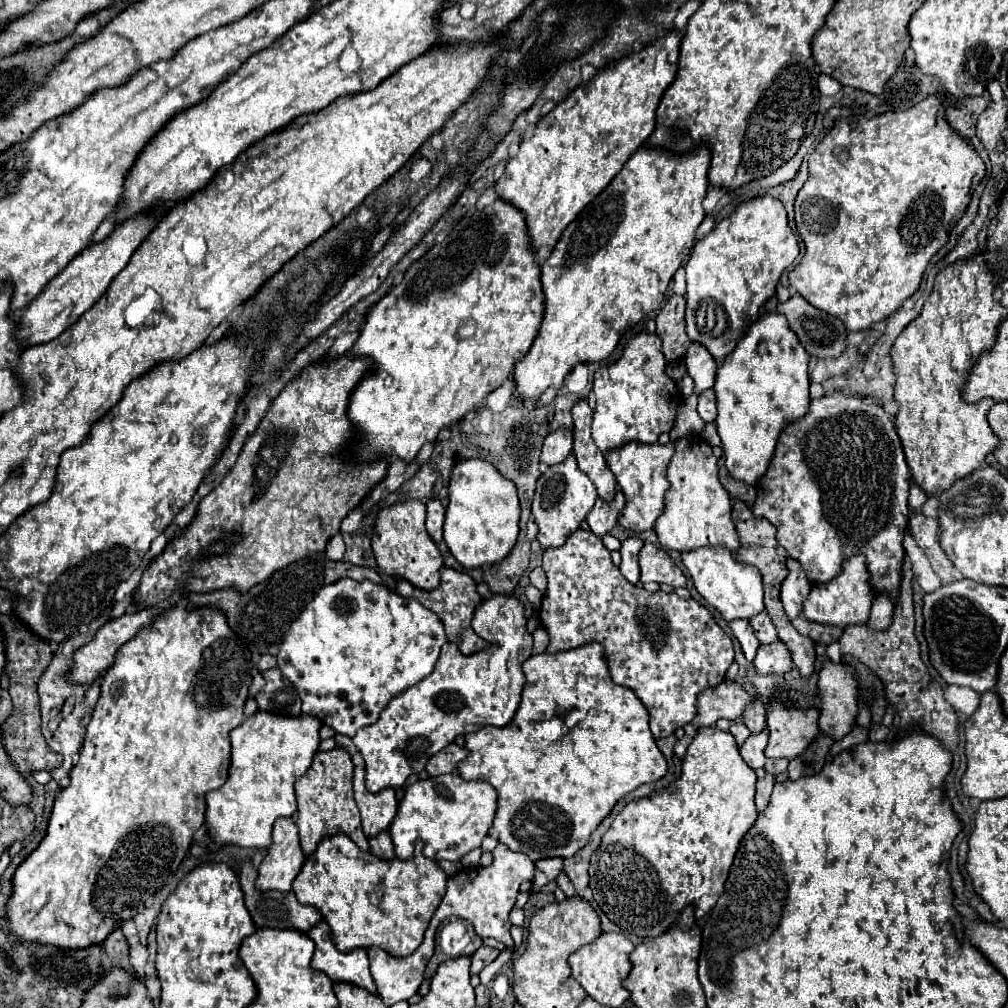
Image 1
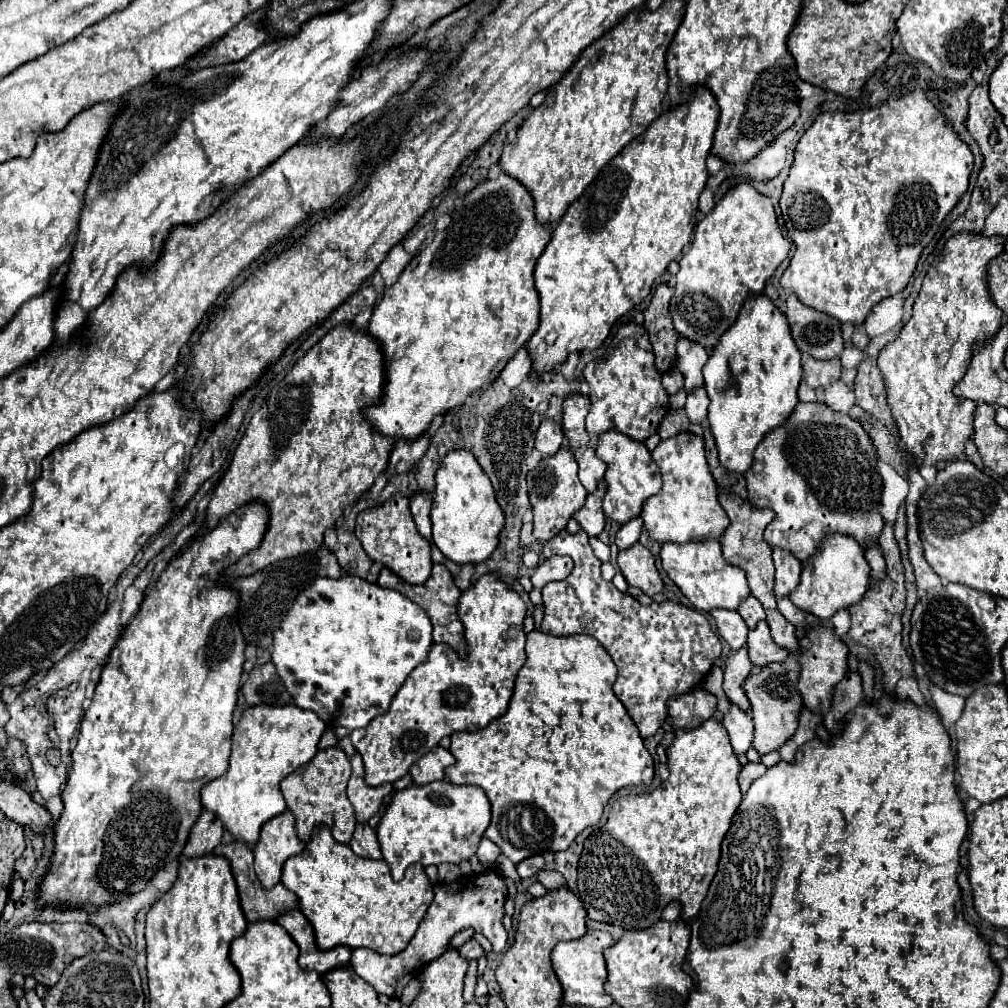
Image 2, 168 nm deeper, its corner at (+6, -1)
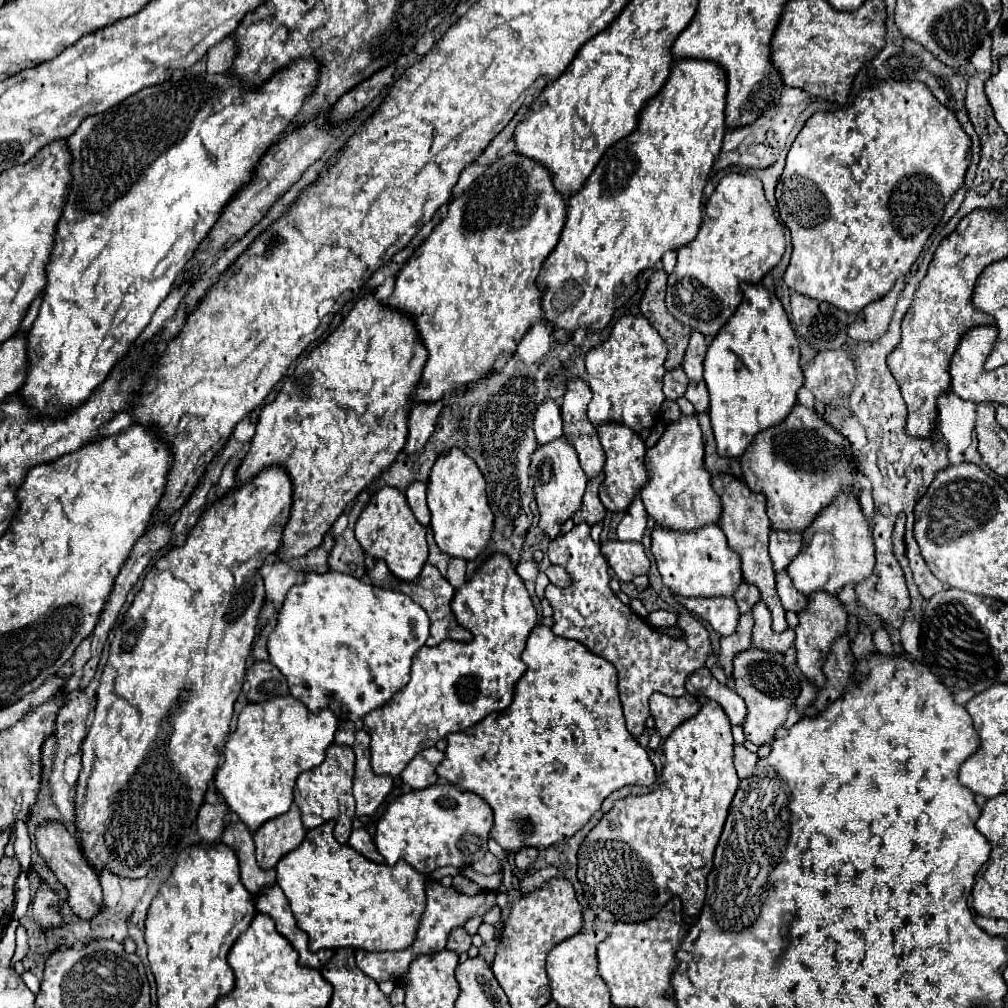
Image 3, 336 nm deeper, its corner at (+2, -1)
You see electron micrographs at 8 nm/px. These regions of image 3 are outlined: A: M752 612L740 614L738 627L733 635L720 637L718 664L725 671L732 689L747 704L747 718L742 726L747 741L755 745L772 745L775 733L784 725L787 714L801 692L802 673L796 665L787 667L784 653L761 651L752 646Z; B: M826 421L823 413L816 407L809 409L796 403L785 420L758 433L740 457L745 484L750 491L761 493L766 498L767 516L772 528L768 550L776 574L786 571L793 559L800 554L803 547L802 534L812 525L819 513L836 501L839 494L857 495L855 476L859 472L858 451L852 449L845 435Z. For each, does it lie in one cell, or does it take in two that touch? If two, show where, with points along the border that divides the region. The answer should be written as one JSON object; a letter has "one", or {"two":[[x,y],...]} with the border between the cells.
{"A":{"two":[[752,646],[740,652],[732,660],[733,670],[730,681]]},"B":{"two":[[772,530],[780,529],[801,534]]}}

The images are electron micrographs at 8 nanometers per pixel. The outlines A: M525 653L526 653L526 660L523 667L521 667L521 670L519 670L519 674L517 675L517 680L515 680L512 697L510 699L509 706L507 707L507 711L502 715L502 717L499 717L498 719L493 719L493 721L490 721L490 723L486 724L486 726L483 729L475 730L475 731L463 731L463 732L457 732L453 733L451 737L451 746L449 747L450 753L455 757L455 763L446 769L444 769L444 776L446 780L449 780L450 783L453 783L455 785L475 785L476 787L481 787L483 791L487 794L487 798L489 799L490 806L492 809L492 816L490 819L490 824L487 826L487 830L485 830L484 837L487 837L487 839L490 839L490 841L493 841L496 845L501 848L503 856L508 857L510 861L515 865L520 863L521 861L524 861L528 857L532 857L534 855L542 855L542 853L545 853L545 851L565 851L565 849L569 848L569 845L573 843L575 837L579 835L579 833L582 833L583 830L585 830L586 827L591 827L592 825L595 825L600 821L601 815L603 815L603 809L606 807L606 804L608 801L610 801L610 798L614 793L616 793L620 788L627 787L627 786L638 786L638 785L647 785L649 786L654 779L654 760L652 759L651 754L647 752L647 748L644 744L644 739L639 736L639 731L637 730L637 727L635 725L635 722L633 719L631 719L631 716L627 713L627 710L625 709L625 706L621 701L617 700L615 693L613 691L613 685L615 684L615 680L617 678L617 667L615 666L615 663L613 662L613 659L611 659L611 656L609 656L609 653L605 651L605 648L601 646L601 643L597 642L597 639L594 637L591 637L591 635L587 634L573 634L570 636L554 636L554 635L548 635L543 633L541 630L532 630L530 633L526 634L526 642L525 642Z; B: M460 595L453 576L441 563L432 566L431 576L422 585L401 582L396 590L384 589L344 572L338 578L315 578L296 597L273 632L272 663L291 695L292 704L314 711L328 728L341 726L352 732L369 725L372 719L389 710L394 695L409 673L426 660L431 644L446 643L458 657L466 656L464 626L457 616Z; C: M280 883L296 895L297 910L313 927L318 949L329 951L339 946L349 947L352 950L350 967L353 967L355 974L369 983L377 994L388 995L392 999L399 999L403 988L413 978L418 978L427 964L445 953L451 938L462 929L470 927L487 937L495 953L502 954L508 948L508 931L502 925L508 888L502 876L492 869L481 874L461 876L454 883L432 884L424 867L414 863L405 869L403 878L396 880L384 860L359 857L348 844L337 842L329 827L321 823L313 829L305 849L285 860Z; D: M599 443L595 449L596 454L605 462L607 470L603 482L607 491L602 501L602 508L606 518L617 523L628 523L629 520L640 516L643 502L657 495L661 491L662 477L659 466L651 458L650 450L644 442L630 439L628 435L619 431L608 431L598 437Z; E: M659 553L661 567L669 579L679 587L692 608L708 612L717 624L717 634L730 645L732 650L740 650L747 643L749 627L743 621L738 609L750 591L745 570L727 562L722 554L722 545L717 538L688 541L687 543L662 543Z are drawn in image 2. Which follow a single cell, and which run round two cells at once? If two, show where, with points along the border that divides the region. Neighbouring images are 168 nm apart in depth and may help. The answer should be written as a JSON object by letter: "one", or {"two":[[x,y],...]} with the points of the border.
{"A":"one","B":{"two":[[400,588],[404,594],[426,612],[432,627],[431,640],[433,643]]},"C":{"two":[[434,884],[433,898],[414,935],[399,952],[381,954],[365,947],[352,950]]},"D":"one","E":{"two":[[735,610],[717,607],[707,611]]}}

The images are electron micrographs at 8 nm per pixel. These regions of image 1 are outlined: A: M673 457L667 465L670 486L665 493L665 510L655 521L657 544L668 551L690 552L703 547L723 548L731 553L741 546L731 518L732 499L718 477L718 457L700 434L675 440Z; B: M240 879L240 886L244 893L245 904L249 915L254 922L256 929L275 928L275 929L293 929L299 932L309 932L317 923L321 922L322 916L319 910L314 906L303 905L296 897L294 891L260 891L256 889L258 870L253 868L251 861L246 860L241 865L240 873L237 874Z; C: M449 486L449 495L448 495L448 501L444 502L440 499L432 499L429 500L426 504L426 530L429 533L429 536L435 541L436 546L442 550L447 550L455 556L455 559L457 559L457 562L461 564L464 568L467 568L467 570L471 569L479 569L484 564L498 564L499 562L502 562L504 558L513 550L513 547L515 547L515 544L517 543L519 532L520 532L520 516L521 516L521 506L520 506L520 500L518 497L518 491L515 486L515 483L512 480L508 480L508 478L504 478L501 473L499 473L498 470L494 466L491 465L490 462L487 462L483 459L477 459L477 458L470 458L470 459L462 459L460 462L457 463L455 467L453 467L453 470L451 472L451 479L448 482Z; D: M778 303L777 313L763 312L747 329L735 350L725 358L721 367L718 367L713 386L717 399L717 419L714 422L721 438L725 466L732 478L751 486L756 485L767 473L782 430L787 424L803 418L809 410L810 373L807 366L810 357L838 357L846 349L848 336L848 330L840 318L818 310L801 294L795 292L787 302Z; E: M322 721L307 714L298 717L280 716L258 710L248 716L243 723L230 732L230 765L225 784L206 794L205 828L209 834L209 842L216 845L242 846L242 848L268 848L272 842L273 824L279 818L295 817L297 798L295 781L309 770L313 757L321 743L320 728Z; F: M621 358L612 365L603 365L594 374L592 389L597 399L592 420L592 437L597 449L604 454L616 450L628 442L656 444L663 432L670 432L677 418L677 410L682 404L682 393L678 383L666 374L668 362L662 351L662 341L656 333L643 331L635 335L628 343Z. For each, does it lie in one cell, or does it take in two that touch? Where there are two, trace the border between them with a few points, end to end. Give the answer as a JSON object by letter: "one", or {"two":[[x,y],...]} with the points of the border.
{"A":"one","B":"one","C":{"two":[[446,502],[442,537],[448,548]]},"D":{"two":[[777,313],[783,316],[790,330],[810,356]]},"E":"one","F":"one"}

